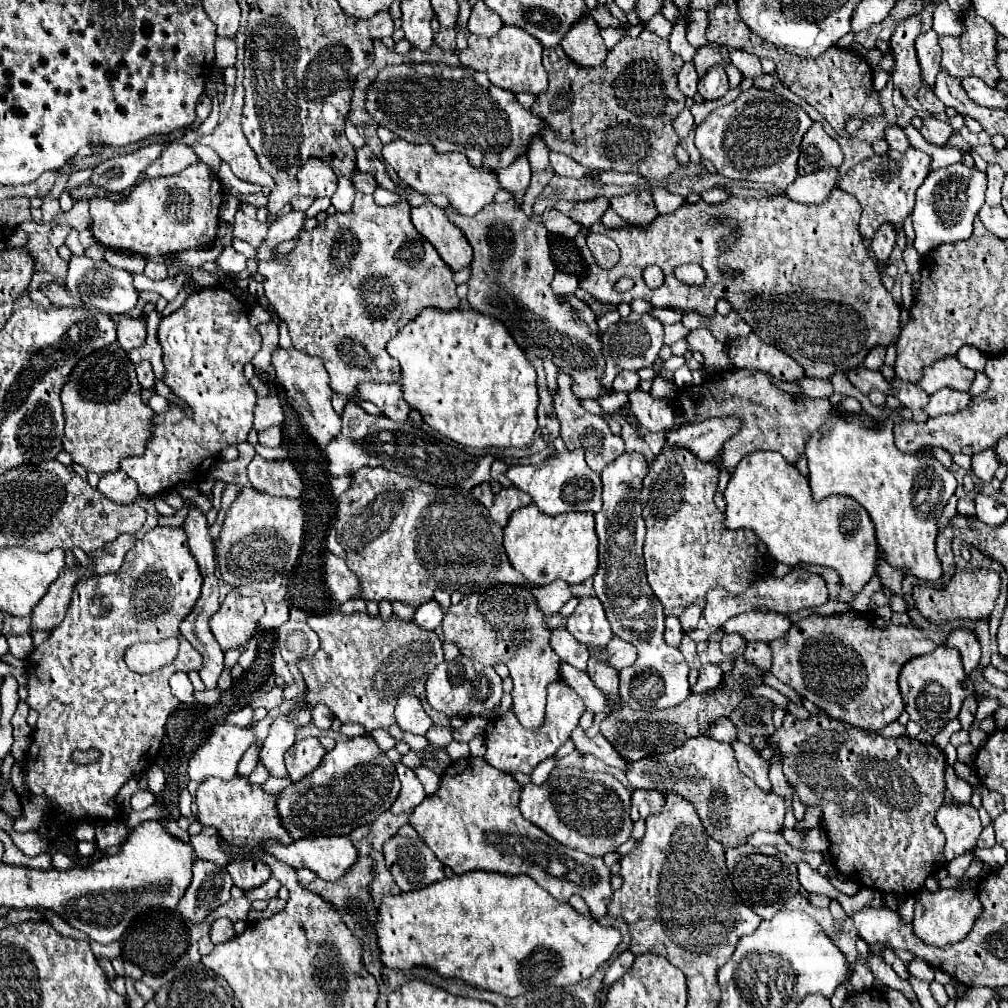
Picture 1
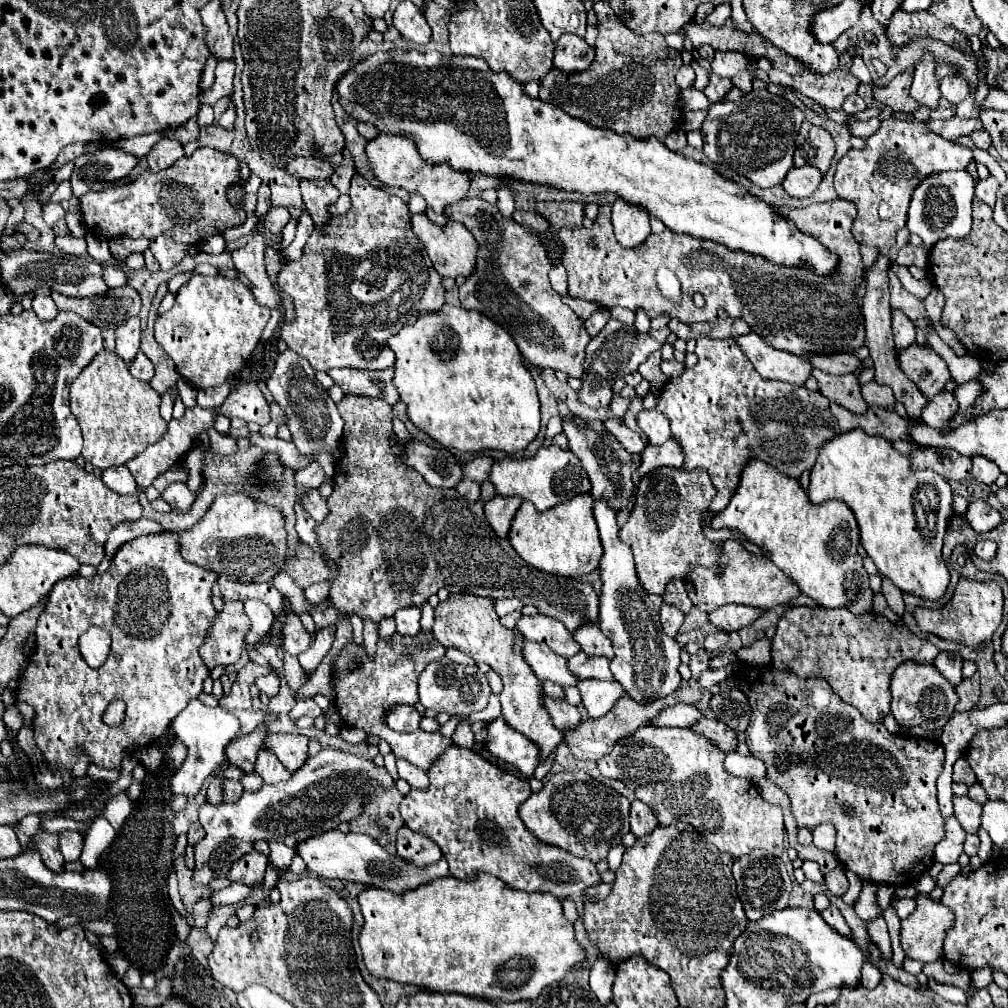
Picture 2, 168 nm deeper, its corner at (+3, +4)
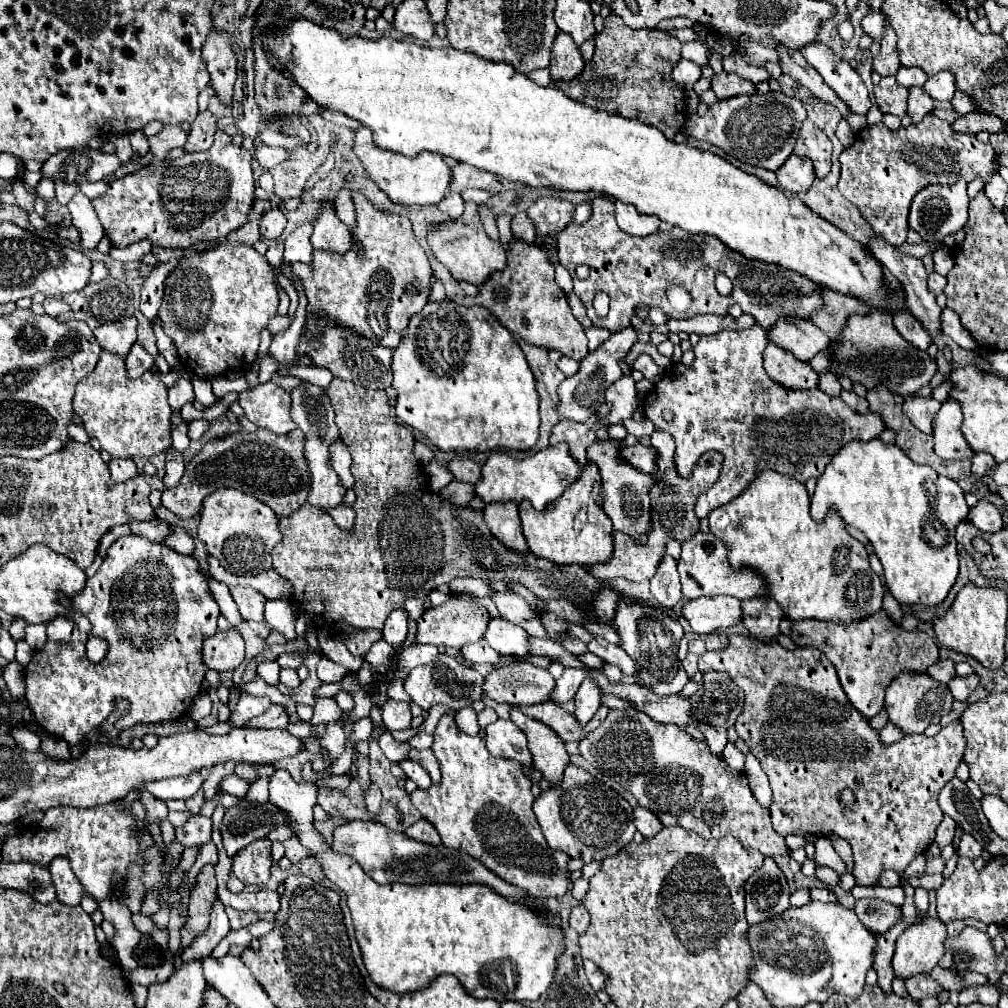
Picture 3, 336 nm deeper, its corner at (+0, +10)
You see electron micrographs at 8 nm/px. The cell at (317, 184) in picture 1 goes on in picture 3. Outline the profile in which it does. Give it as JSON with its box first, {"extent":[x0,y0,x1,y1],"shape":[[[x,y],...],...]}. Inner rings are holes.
{"extent":[311,205,351,255],"shape":[[[323,205],[319,219],[315,223],[313,235],[311,235],[311,245],[321,251],[331,251],[337,255],[343,255],[351,249],[351,233],[345,223],[337,217],[335,209],[331,205]]]}

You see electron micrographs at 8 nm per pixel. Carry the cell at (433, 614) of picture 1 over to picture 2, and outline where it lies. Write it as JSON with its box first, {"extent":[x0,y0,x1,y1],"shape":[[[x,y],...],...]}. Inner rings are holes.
{"extent":[396,607,422,635],"shape":[[[406,607],[404,611],[396,611],[396,631],[402,635],[416,635],[420,631],[420,617],[422,609],[420,607]]]}

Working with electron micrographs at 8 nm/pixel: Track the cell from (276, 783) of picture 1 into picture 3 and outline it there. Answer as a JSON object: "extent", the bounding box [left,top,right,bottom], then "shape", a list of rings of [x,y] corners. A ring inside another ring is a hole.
{"extent":[221,775,249,797],"shape":[[[231,775],[231,777],[225,777],[225,779],[221,781],[221,789],[223,789],[225,793],[231,793],[231,795],[239,795],[239,797],[243,797],[243,795],[247,795],[249,783],[243,781],[243,779],[239,779],[237,775]]]}

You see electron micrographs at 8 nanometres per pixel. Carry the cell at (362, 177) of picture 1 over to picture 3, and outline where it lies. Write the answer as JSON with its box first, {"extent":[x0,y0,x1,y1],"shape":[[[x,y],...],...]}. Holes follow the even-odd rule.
{"extent":[255,145,289,169],"shape":[[[257,145],[255,147],[257,165],[267,167],[267,169],[283,163],[287,157],[289,157],[289,153],[285,149],[281,149],[281,147],[267,147],[267,145]]]}

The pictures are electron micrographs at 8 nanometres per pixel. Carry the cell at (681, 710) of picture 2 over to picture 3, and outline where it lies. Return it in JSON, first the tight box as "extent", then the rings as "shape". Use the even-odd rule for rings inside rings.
{"extent":[601,695,631,709],"shape":[[[603,695],[601,699],[603,699],[601,705],[603,705],[603,707],[609,707],[609,709],[627,709],[627,707],[631,707],[625,699],[619,699],[619,697],[615,697],[615,695]]]}

